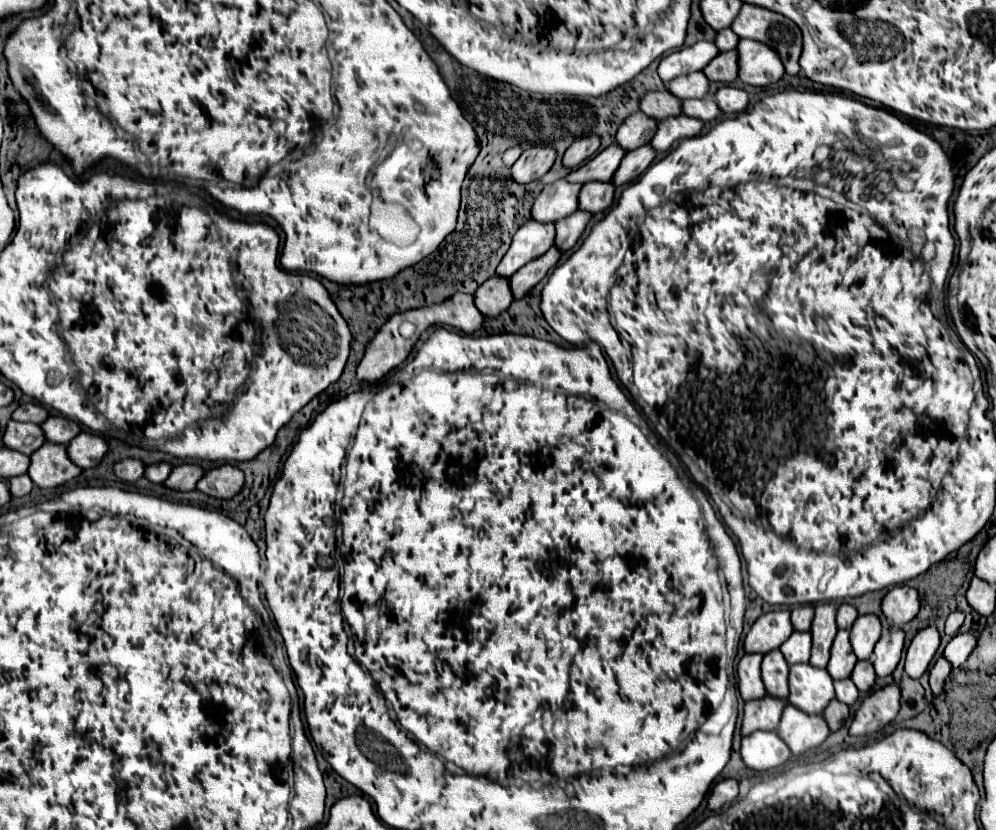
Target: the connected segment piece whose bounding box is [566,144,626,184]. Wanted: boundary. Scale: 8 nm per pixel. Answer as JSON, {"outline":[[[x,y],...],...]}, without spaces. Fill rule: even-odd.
{"outline":[[[612,144],[610,148],[604,148],[600,154],[596,154],[592,160],[574,168],[566,178],[570,182],[580,182],[580,184],[586,184],[590,180],[612,180],[624,156],[626,152],[622,152],[618,144]]]}

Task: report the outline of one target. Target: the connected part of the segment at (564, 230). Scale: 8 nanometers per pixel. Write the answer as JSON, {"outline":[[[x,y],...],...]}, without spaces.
{"outline":[[[576,210],[570,216],[566,216],[566,220],[558,220],[558,224],[556,224],[556,246],[560,250],[570,250],[578,242],[578,238],[582,236],[590,218],[592,218],[590,212]]]}

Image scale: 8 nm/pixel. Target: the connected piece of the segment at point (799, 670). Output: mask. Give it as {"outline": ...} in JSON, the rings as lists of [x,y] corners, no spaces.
{"outline":[[[812,664],[790,666],[790,696],[788,702],[808,714],[822,714],[830,700],[836,698],[834,680],[826,668],[814,668]]]}

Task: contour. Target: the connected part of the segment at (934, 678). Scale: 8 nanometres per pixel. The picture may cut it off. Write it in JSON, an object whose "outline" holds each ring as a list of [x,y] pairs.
{"outline":[[[940,656],[940,658],[936,660],[936,664],[932,666],[932,670],[930,670],[930,688],[932,688],[934,696],[938,696],[938,694],[942,692],[944,680],[948,678],[950,670],[952,670],[952,666],[948,664],[948,660],[946,660],[944,656]]]}

